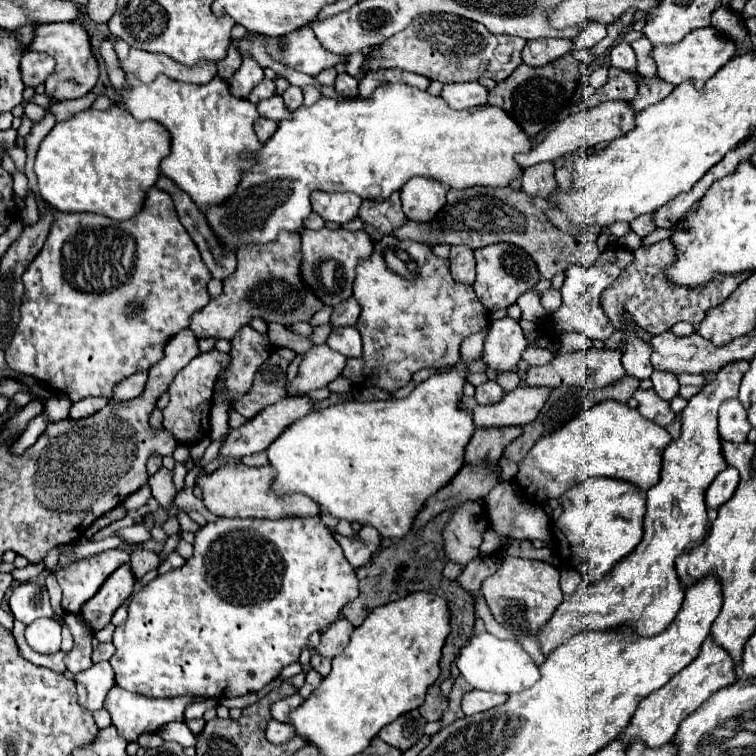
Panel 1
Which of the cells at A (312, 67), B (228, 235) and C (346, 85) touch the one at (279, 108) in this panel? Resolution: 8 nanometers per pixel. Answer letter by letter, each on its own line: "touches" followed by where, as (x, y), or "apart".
A: apart
B: touches (287, 118)
C: apart

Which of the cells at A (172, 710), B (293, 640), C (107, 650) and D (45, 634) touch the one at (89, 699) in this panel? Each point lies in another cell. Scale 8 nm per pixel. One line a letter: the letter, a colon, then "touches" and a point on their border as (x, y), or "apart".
A: touches (106, 695)
B: touches (113, 671)
C: touches (100, 661)
D: apart

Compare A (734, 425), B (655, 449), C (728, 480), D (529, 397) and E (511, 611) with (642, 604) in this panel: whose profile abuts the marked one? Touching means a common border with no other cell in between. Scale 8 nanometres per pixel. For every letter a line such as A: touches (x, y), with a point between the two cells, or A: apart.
A: touches (717, 417)
B: touches (661, 466)
C: touches (711, 483)
D: apart
E: touches (551, 616)

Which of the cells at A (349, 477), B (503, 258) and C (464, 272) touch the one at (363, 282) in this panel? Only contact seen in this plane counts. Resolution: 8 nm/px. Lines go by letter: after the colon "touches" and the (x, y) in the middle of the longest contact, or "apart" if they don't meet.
A: touches (451, 366)
B: touches (479, 299)
C: touches (453, 276)

